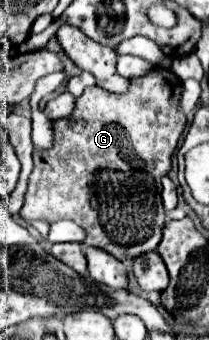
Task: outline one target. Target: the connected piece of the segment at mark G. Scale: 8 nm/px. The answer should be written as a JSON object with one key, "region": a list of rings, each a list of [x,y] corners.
{"region":[[[155,67],[153,71],[149,71],[149,75],[143,75],[141,79],[133,79],[131,87],[129,87],[129,93],[125,93],[125,95],[109,93],[109,91],[105,91],[101,87],[87,87],[83,91],[83,95],[77,99],[73,113],[69,117],[53,121],[53,145],[49,149],[35,149],[33,151],[35,169],[33,169],[33,173],[29,177],[29,191],[25,195],[25,205],[19,211],[21,219],[27,221],[27,223],[37,221],[37,219],[47,221],[47,223],[53,223],[53,221],[59,221],[59,219],[71,219],[85,231],[85,235],[87,235],[85,241],[83,241],[85,245],[103,249],[103,251],[111,253],[113,257],[117,257],[119,261],[127,261],[127,259],[133,259],[137,255],[143,255],[145,251],[155,249],[157,243],[161,241],[161,229],[165,225],[165,211],[163,211],[163,203],[161,203],[161,177],[165,177],[171,171],[173,151],[177,147],[179,135],[183,133],[183,129],[187,125],[185,115],[177,115],[177,99],[179,97],[181,97],[181,81],[179,81],[179,77],[173,75],[173,71],[161,69],[161,67]]]}

